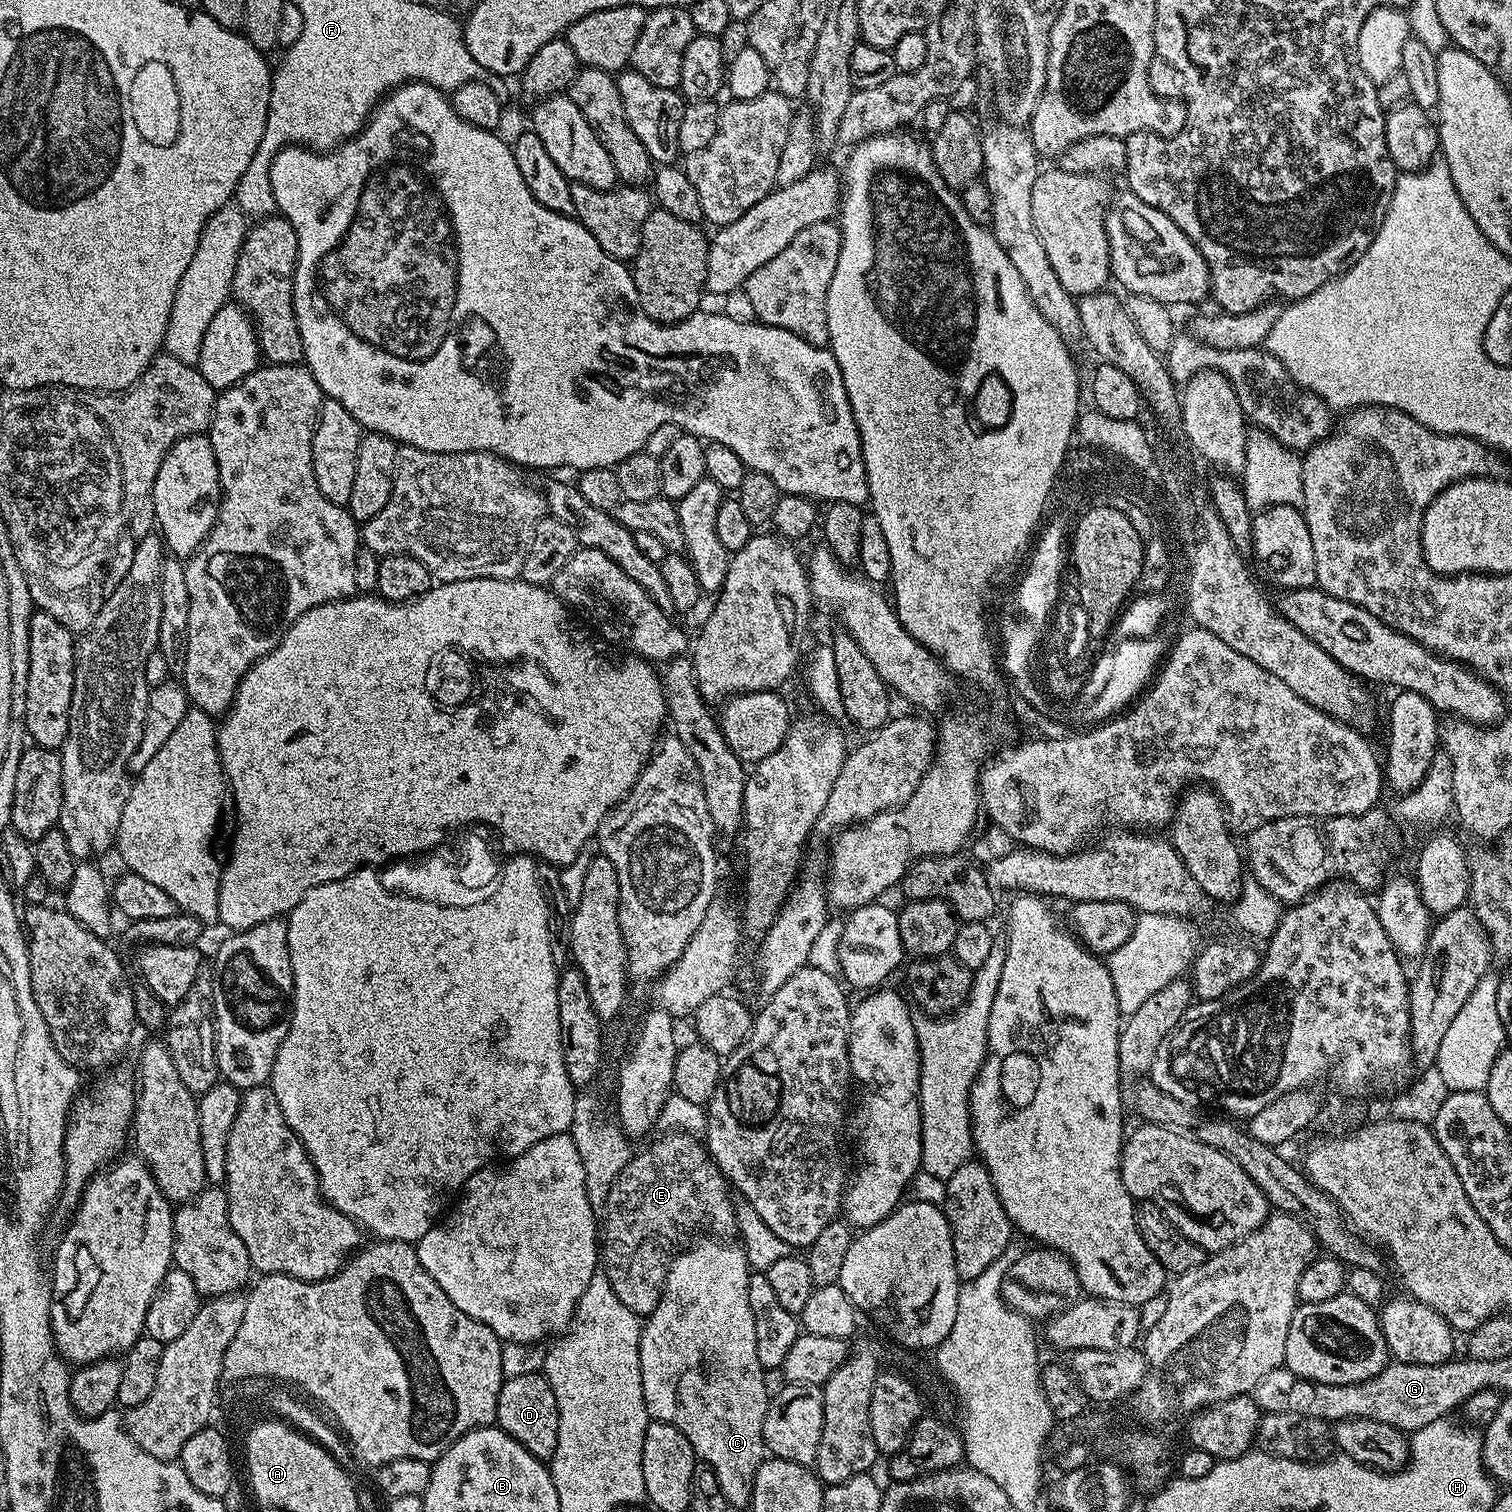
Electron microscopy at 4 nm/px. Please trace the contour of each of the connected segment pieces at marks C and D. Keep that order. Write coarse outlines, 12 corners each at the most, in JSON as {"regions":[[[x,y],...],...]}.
{"regions":[[[700,1240],[643,1321],[649,1417],[752,1503],[770,1391],[744,1249]],[[540,1372],[505,1380],[495,1423],[534,1458],[558,1450],[558,1402]]]}

